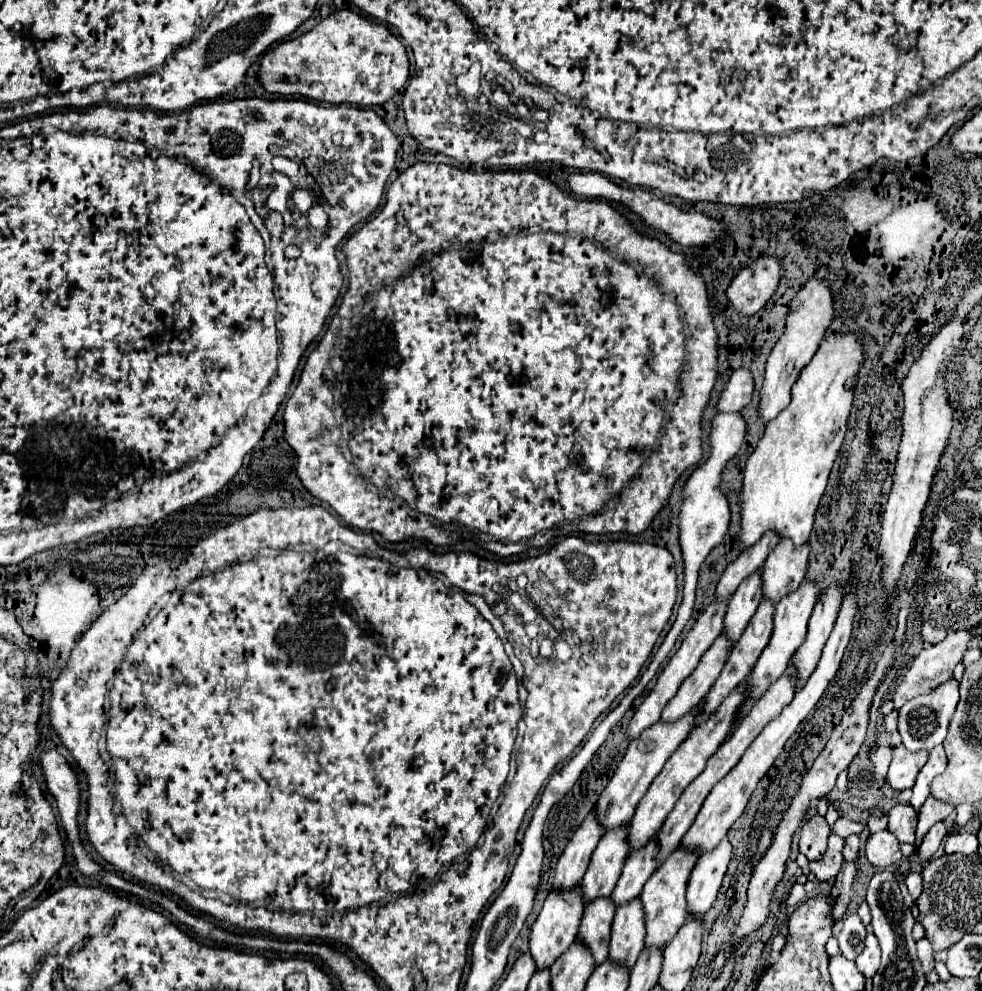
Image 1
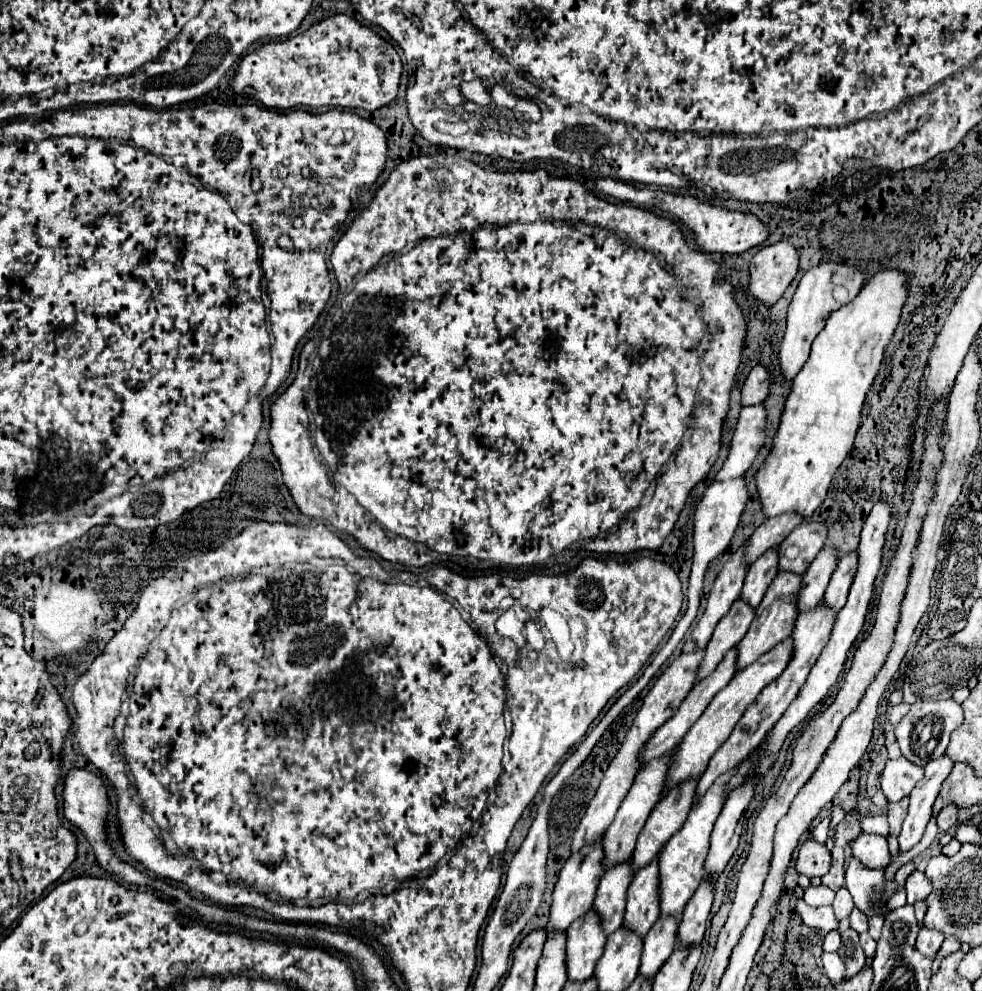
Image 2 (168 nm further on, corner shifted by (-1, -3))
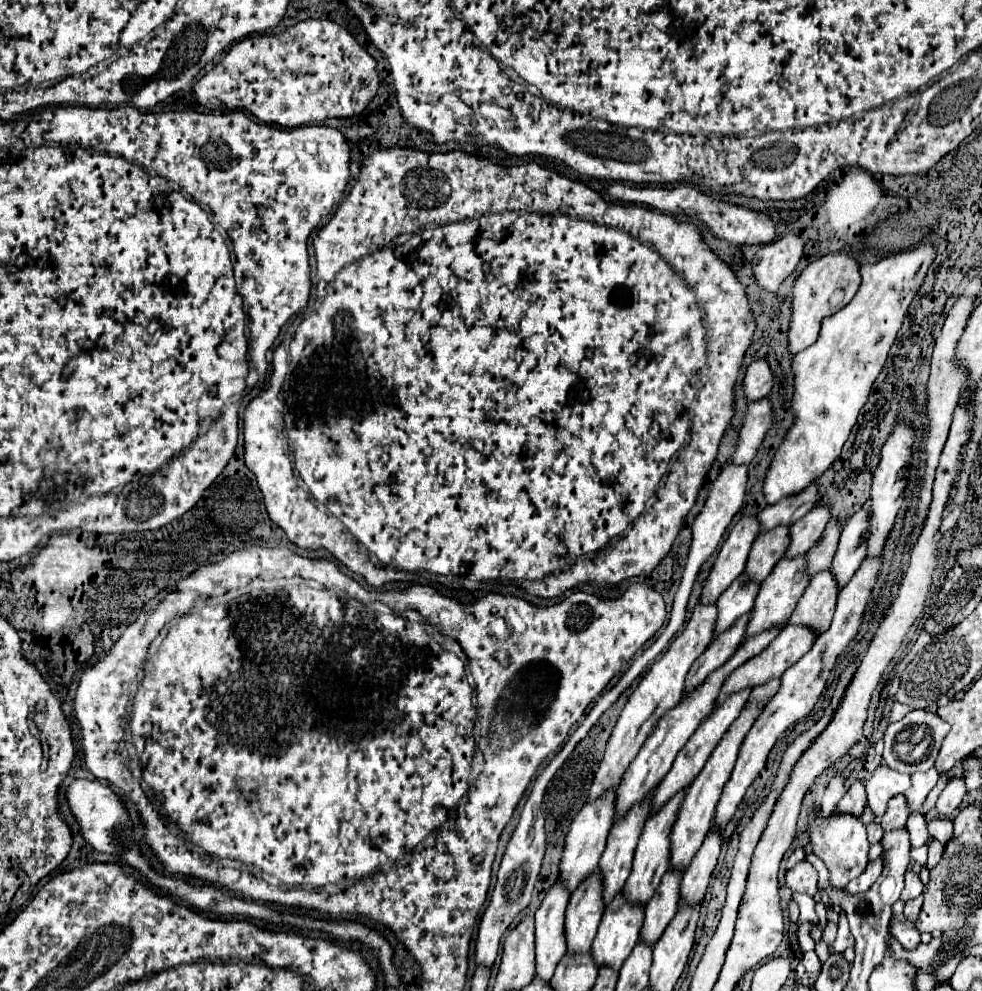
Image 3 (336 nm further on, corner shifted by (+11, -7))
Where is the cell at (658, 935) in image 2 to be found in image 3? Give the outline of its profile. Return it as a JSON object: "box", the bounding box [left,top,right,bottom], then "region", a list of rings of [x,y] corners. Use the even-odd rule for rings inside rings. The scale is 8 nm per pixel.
{"box":[640,869,682,945],"region":[[[678,869],[664,873],[660,887],[656,889],[654,897],[646,903],[646,919],[640,933],[642,943],[654,945],[668,927],[668,923],[672,921],[672,917],[676,915],[680,901],[680,883],[682,883],[682,873]],[[646,927],[648,931],[644,931]]]}

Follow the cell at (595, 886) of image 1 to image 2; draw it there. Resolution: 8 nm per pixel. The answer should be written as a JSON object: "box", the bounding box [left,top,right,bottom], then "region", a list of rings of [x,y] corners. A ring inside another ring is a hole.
{"box":[602,755,672,871],"region":[[[668,755],[668,759],[656,759],[656,763],[648,765],[648,771],[640,771],[640,775],[636,775],[626,799],[622,801],[616,819],[612,821],[612,825],[608,827],[608,831],[604,833],[602,839],[602,847],[604,847],[604,859],[602,859],[602,867],[604,871],[624,863],[624,859],[628,861],[632,857],[632,847],[636,847],[636,837],[642,831],[648,815],[652,813],[652,809],[656,807],[656,803],[660,801],[660,795],[664,791],[664,781],[666,781],[666,771],[668,771],[668,761],[672,759],[672,755]]]}

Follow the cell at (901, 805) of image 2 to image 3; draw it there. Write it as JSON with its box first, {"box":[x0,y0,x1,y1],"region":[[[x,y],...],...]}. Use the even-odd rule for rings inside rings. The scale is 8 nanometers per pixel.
{"box":[882,793,908,831],"region":[[[900,793],[896,797],[890,799],[888,803],[888,811],[886,815],[882,817],[882,829],[888,831],[888,829],[896,829],[896,827],[904,827],[906,819],[908,819],[908,803],[906,803],[906,797]]]}

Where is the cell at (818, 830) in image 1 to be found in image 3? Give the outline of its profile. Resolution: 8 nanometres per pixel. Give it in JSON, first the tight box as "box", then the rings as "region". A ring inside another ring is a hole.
{"box":[786,861,818,897],"region":[[[800,861],[794,869],[786,873],[786,885],[796,893],[806,893],[814,897],[818,893],[818,873],[808,861]]]}

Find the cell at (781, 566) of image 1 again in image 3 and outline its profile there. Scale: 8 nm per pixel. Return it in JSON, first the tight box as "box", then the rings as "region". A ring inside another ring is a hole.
{"box":[786,505,830,557],"region":[[[816,505],[804,519],[796,521],[790,527],[790,547],[786,557],[796,557],[796,555],[806,555],[808,549],[814,547],[816,539],[820,539],[826,523],[830,521],[830,509],[826,505]]]}

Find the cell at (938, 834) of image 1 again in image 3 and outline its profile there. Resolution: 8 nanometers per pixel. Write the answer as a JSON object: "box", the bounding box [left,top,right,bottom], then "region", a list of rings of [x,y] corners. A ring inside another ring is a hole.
{"box":[936,777,966,817],"region":[[[962,777],[952,779],[952,783],[946,785],[946,789],[940,793],[936,801],[936,811],[944,817],[950,817],[950,813],[956,811],[956,807],[962,805],[962,799],[966,795],[966,783]]]}

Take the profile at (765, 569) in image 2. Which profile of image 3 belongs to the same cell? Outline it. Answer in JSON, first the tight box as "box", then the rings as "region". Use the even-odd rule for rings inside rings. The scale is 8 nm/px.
{"box":[744,527,790,583],"region":[[[774,527],[772,531],[762,531],[750,549],[750,559],[744,569],[748,577],[762,583],[766,575],[774,569],[778,559],[784,557],[788,543],[790,543],[788,527]]]}

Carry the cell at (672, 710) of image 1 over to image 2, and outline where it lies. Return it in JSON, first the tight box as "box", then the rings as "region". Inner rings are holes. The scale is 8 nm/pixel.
{"box":[696,599,754,681],"region":[[[736,599],[730,613],[726,617],[722,617],[720,623],[716,625],[716,631],[704,651],[704,659],[700,661],[696,681],[706,679],[720,665],[724,655],[740,643],[740,639],[746,635],[750,623],[752,623],[752,619],[754,619],[752,607],[748,607],[746,603],[740,603]]]}

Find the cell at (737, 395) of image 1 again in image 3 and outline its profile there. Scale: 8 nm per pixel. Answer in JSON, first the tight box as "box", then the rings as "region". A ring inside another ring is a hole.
{"box":[744,359,774,401],"region":[[[756,359],[748,365],[744,375],[744,391],[748,401],[758,401],[770,393],[774,385],[774,375],[766,359]]]}

